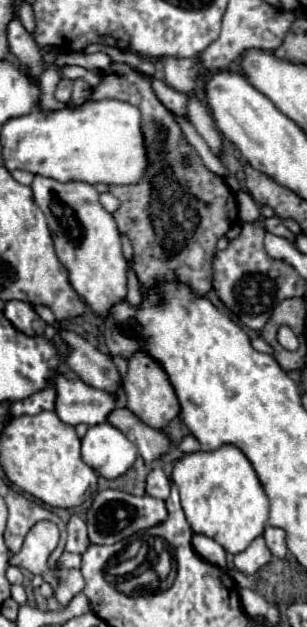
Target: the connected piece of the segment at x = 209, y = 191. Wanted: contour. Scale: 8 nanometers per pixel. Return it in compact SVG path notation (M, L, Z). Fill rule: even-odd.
M113 62L105 72L101 72L103 78L107 78L107 84L97 84L97 88L91 90L89 100L121 100L129 102L139 108L141 112L141 132L145 142L145 154L147 154L147 170L141 176L141 182L133 186L109 186L109 192L121 200L119 210L113 214L119 232L127 234L133 246L133 270L139 278L139 290L145 298L149 290L161 282L179 282L187 284L195 296L205 296L211 290L211 260L217 252L217 240L225 236L237 216L237 202L231 188L225 184L223 178L215 176L205 168L201 162L201 156L195 152L195 148L187 142L181 126L177 124L173 112L169 112L161 100L157 98L151 78L145 76L139 68ZM195 244L203 250L203 262L199 268L189 266L189 252L195 248Z

